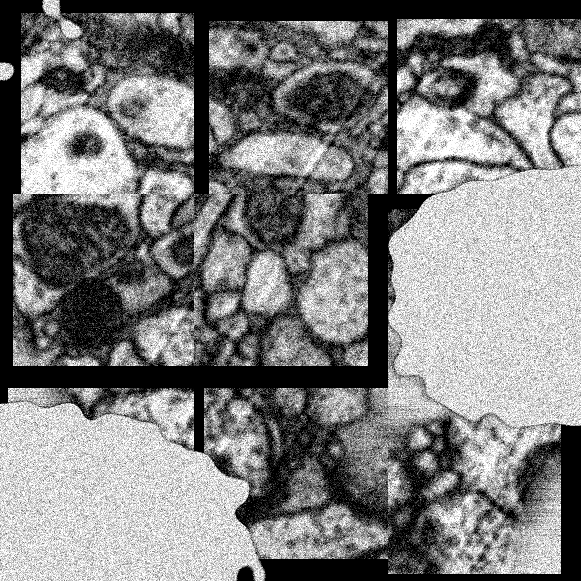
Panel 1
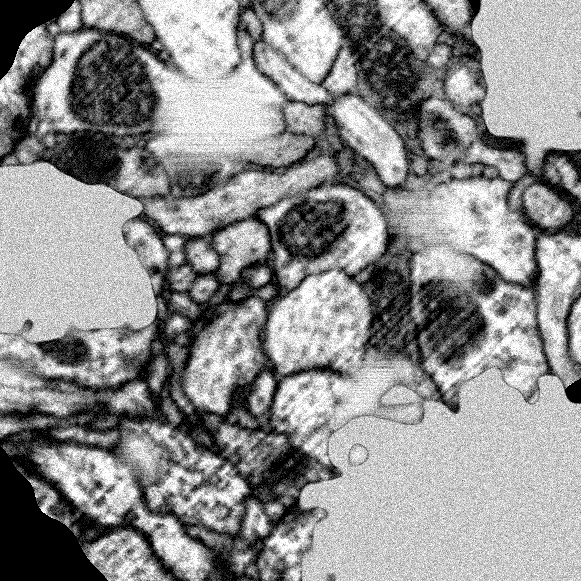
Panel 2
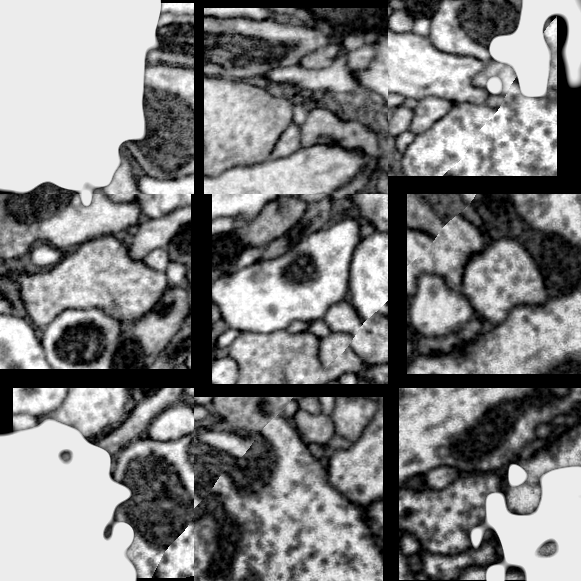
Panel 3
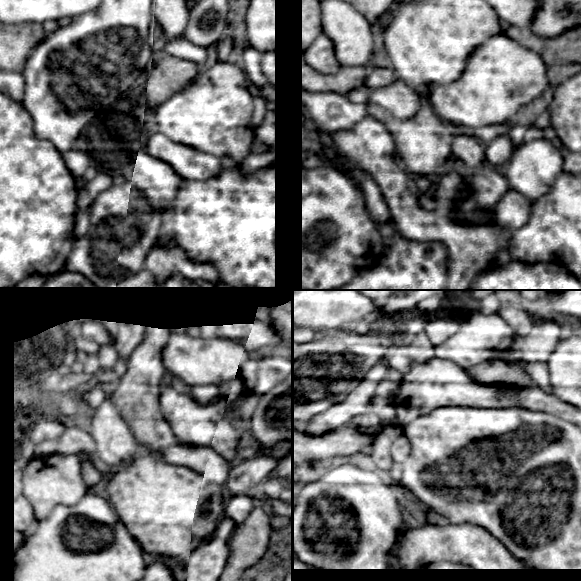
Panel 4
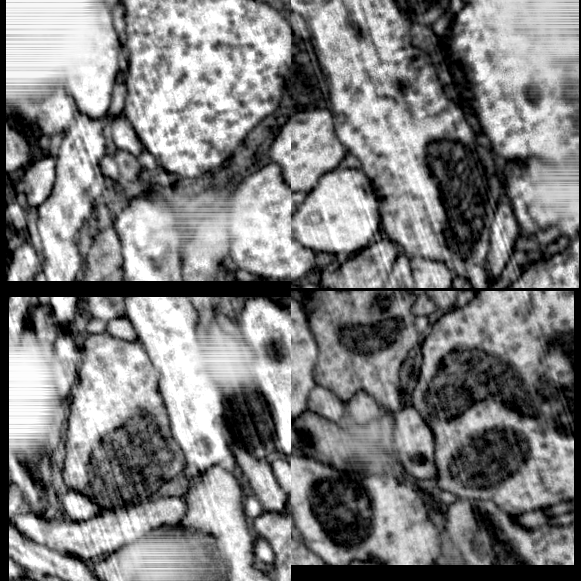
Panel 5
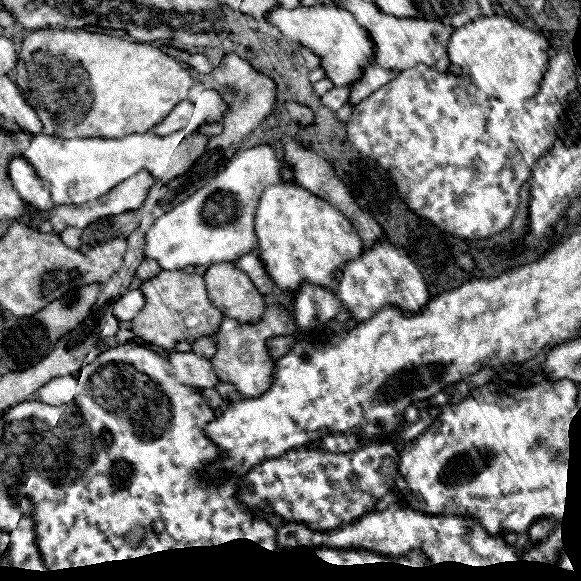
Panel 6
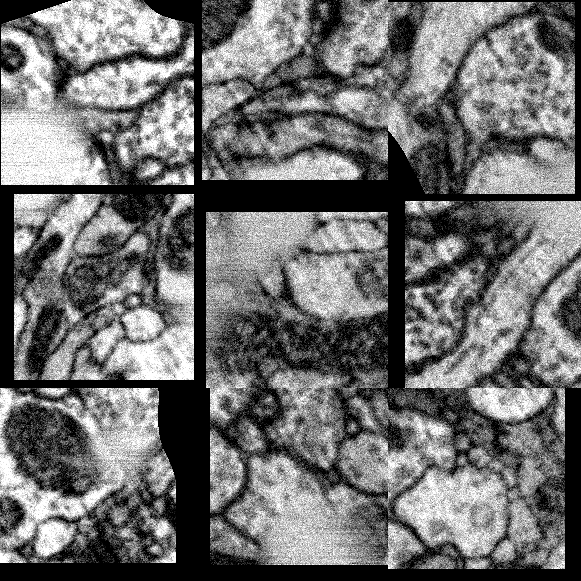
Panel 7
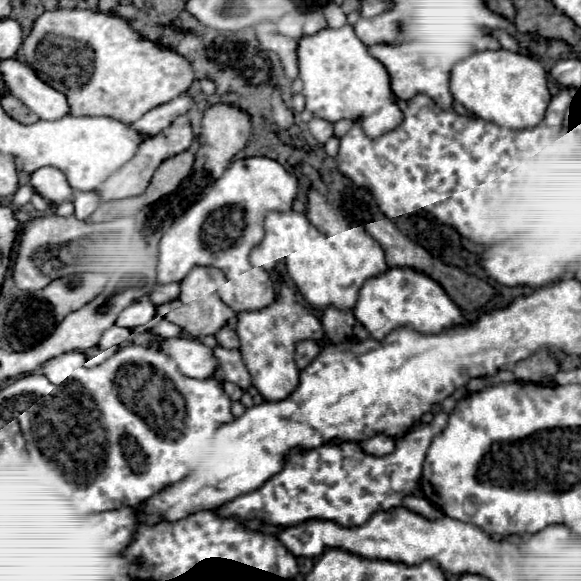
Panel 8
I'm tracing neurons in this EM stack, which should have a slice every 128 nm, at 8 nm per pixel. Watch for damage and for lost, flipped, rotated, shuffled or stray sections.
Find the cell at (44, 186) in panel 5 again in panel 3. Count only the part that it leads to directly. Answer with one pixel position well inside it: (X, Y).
(399, 22)

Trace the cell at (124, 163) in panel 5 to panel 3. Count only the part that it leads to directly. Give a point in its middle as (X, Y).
(401, 123)

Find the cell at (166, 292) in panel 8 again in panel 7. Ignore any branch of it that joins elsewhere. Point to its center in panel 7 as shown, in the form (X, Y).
(357, 407)

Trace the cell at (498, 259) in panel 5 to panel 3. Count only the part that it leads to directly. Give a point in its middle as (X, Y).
(439, 478)

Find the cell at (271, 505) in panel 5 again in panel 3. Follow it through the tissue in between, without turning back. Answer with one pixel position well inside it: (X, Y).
(154, 234)

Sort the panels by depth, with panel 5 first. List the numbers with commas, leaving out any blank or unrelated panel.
5, 3, 6, 8, 7, 2, 1, 4

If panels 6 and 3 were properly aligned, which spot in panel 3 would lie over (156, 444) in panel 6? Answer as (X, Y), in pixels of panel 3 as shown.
(265, 489)

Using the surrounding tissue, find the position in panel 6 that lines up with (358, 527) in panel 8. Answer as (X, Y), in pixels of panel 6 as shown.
(341, 520)

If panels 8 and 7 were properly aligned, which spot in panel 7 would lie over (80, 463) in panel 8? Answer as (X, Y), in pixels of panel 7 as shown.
(31, 421)

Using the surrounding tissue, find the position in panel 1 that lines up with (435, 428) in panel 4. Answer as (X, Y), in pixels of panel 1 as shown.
(431, 171)

